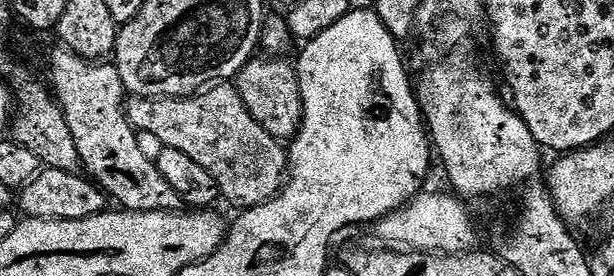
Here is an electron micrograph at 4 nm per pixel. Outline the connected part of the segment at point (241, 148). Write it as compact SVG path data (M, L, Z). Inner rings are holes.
M222 81L185 99L135 98L133 102L125 108L130 126L160 137L163 147L188 153L196 165L212 173L223 200L235 203L238 209L249 209L267 203L281 191L288 175L287 148L248 113L237 86Z

